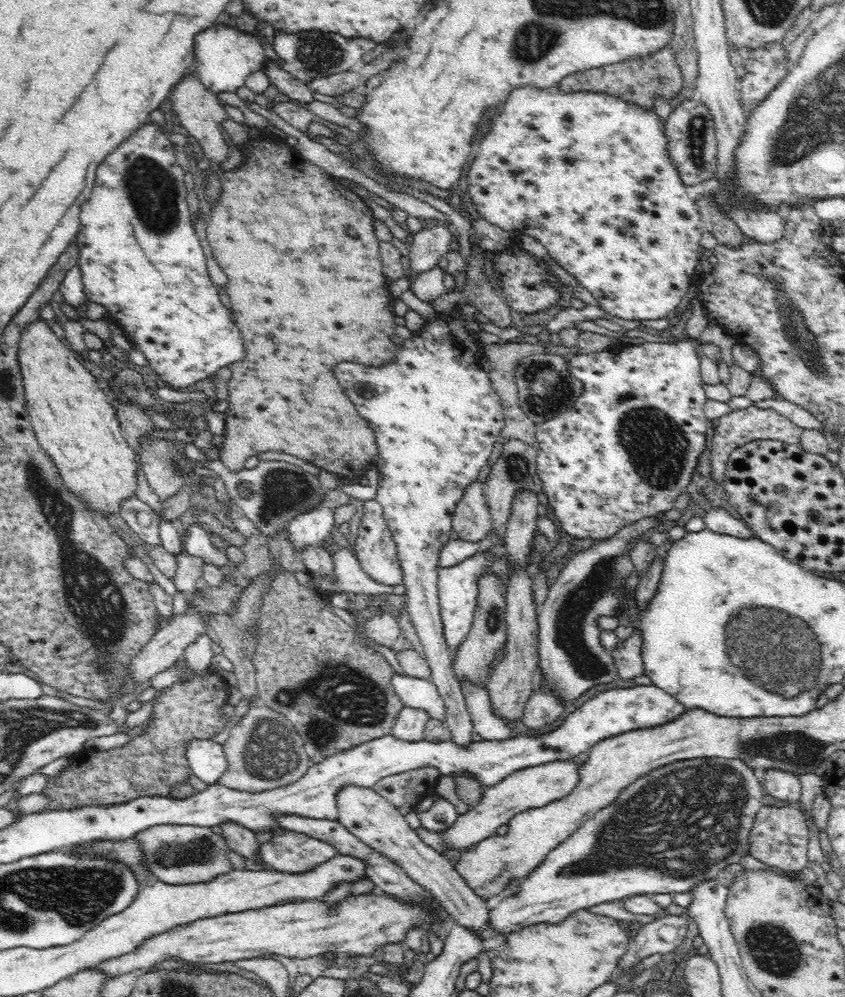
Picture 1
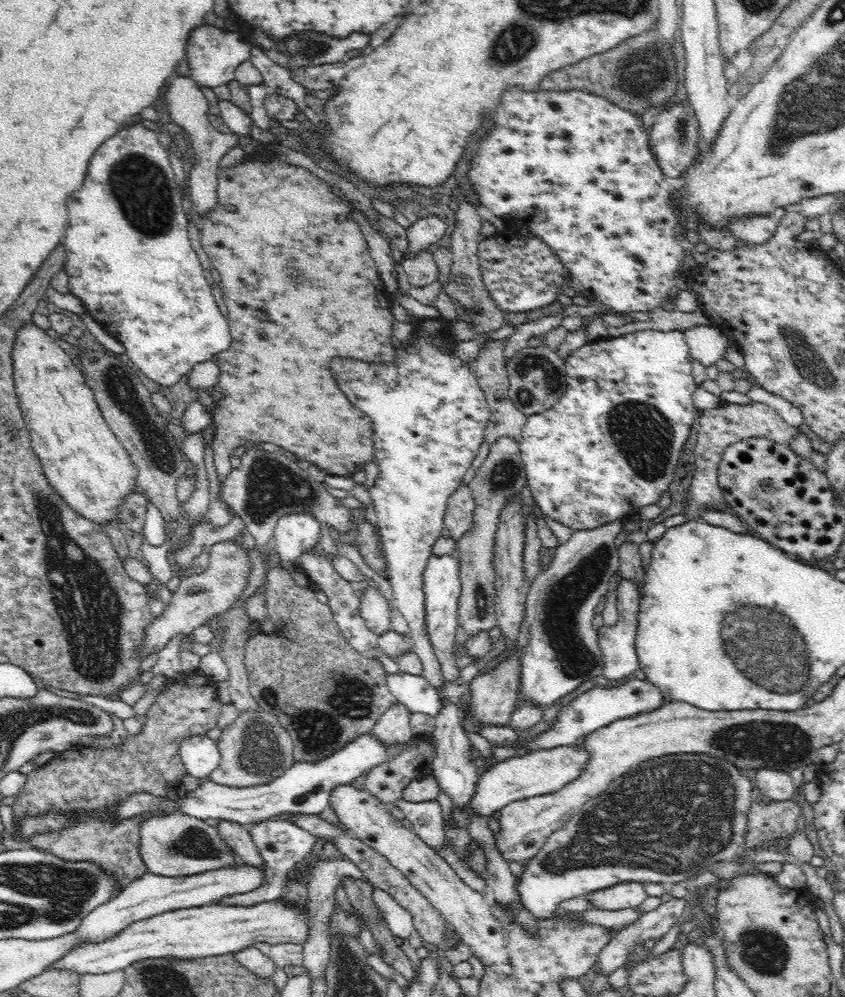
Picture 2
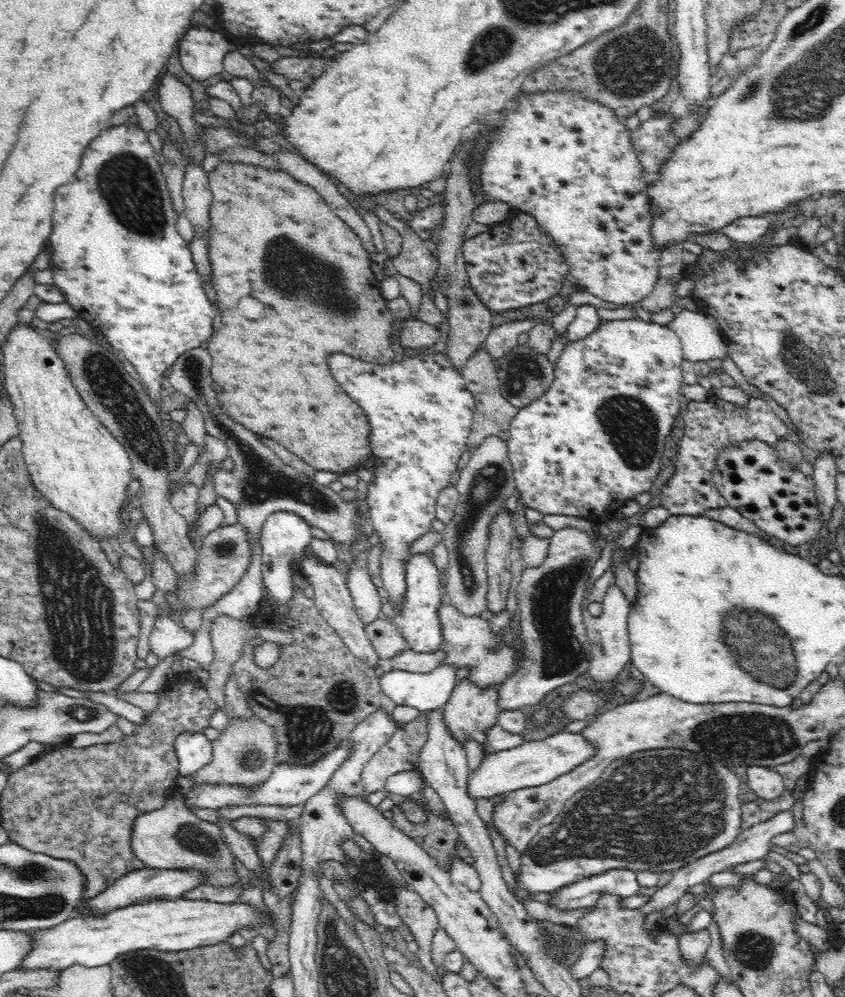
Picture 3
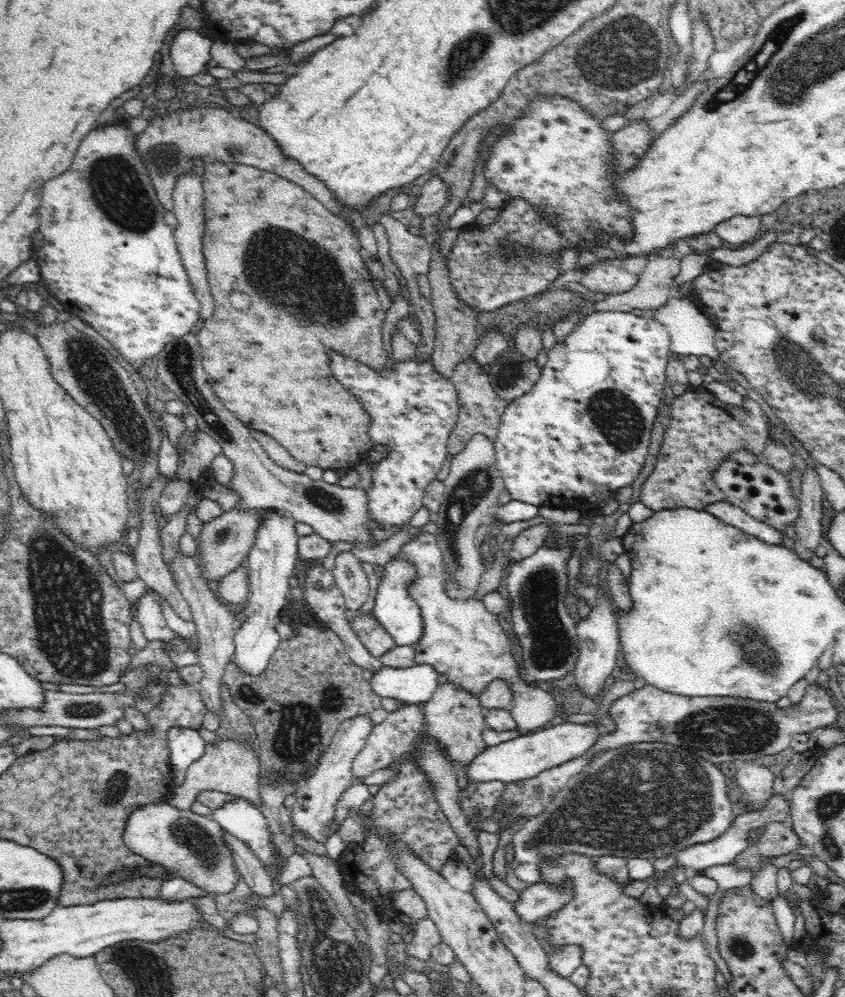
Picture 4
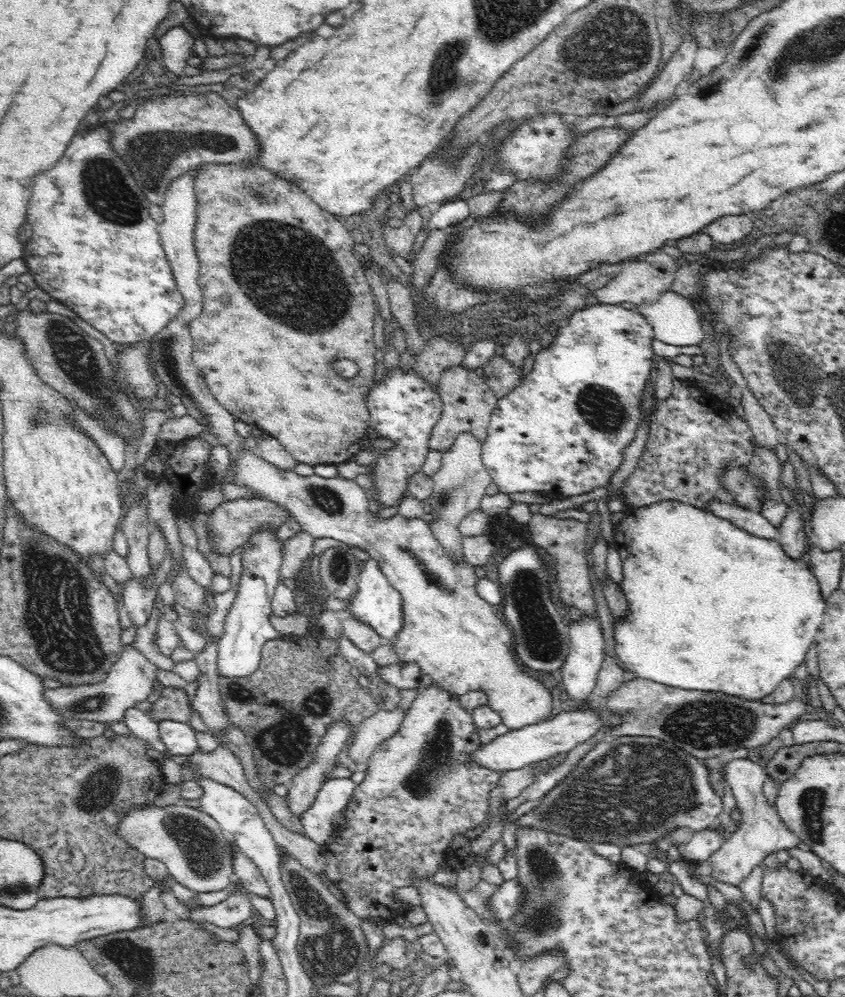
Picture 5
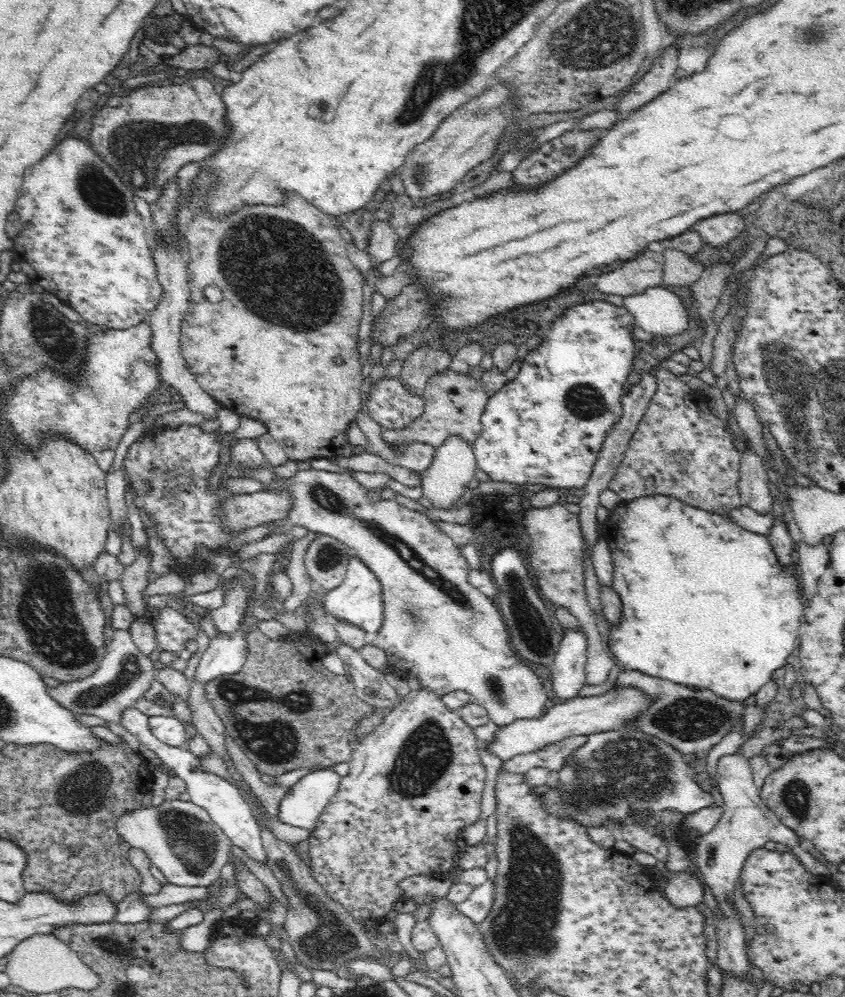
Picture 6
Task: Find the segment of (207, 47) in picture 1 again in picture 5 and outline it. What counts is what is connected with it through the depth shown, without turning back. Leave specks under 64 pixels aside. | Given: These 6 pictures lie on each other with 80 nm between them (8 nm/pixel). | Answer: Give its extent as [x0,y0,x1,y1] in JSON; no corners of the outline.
[162,27,196,75]

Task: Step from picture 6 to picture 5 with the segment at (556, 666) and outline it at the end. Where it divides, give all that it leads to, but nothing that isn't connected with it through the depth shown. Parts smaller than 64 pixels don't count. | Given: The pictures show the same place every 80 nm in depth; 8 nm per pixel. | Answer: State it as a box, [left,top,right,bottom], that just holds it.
[561,615,606,699]

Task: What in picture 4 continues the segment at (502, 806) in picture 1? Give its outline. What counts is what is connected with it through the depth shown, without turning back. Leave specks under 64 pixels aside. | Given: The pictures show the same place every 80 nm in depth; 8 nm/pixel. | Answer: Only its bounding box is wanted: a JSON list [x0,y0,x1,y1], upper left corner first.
[466,723,598,783]

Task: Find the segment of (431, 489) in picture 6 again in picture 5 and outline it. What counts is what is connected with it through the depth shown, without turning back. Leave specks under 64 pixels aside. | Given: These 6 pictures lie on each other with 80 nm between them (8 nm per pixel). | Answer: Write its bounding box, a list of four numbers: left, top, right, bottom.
[428,433,496,565]

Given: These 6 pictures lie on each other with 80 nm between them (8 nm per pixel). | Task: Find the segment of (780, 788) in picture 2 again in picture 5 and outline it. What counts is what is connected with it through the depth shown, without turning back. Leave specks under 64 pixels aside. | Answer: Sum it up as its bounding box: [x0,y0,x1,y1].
[709,759,801,886]

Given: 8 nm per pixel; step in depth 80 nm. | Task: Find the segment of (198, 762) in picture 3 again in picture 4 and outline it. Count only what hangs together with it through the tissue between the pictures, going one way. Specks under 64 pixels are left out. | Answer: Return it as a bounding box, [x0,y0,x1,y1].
[167,727,208,787]

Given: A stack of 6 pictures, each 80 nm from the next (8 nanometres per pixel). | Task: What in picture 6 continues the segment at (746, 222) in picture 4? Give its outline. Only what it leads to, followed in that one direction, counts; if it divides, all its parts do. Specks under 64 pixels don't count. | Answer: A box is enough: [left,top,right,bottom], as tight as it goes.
[693,213,746,246]

